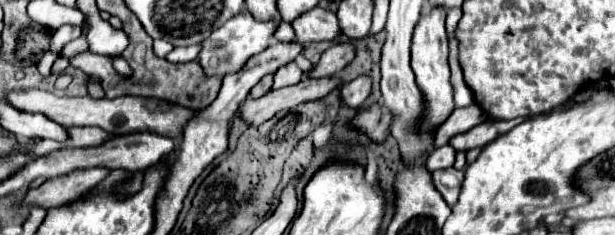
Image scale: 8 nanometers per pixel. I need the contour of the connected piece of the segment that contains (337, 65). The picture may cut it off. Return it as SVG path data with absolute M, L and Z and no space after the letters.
M346 42L346 44L334 44L334 46L330 46L330 48L322 54L320 62L308 72L308 78L334 76L334 74L338 74L348 62L352 62L352 58L354 58L354 48L352 48L350 42Z

